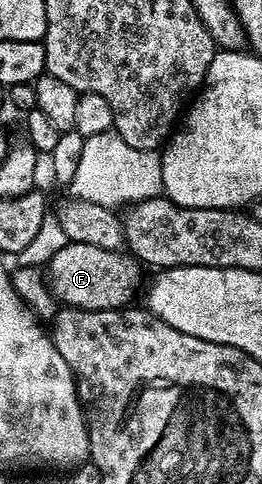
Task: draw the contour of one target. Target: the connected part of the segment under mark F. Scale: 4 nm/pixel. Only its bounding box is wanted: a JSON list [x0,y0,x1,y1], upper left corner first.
[47,241,142,309]

